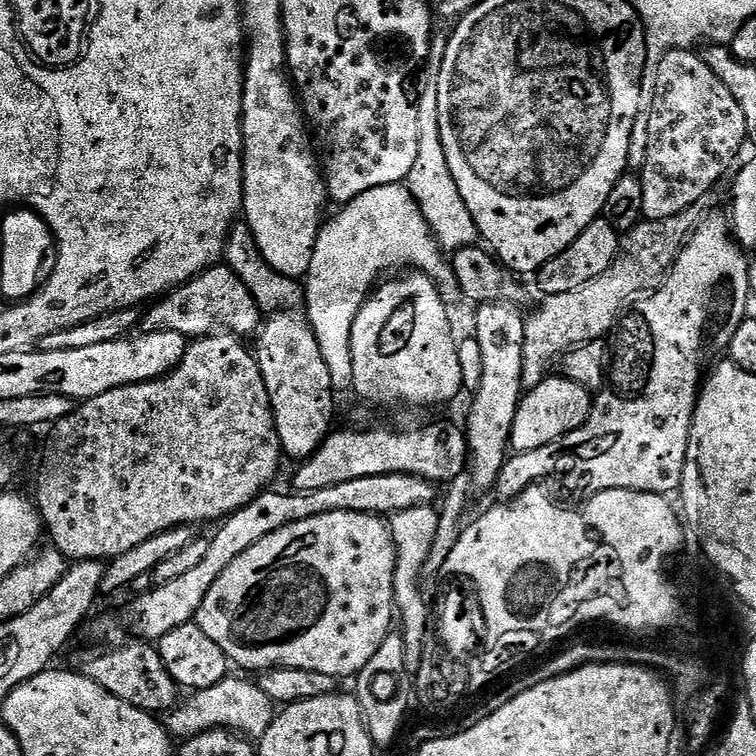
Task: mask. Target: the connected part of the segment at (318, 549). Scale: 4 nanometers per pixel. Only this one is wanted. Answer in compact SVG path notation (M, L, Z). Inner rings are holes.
M331 512L314 518L306 518L302 522L294 522L282 530L274 530L274 534L266 534L262 542L254 542L246 554L238 554L226 570L222 570L222 578L210 586L210 594L202 602L195 623L228 655L233 665L241 664L244 668L253 668L256 674L268 671L269 668L293 668L294 670L318 670L318 674L330 674L337 678L350 676L356 678L366 662L374 657L382 642L393 631L394 624L394 566L396 565L396 547L392 541L392 529L381 517L366 512Z

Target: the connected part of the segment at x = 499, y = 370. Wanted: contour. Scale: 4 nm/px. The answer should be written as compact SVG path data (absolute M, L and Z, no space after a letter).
M492 301L477 307L474 338L481 347L482 379L474 389L468 420L464 422L468 442L468 474L477 490L493 489L505 464L511 445L514 416L524 387L522 376L522 350L525 346L525 317L512 304L513 301Z

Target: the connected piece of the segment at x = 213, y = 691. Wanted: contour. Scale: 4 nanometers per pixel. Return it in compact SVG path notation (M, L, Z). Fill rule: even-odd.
M230 674L222 682L209 688L193 691L188 701L177 703L163 717L162 723L168 735L183 742L198 734L206 734L215 728L225 728L227 732L239 732L253 742L259 742L270 730L273 718L278 715L277 705L273 704L266 694L262 694L255 679L243 680L236 674ZM185 703L185 704L184 704Z

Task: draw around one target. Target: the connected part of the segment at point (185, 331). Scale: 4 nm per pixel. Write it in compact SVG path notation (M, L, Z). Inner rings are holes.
M227 266L208 268L157 299L147 311L142 316L144 332L177 332L189 338L210 336L221 330L241 338L252 338L260 331L262 323L260 307L254 298L250 298L250 290L242 286L242 282Z

